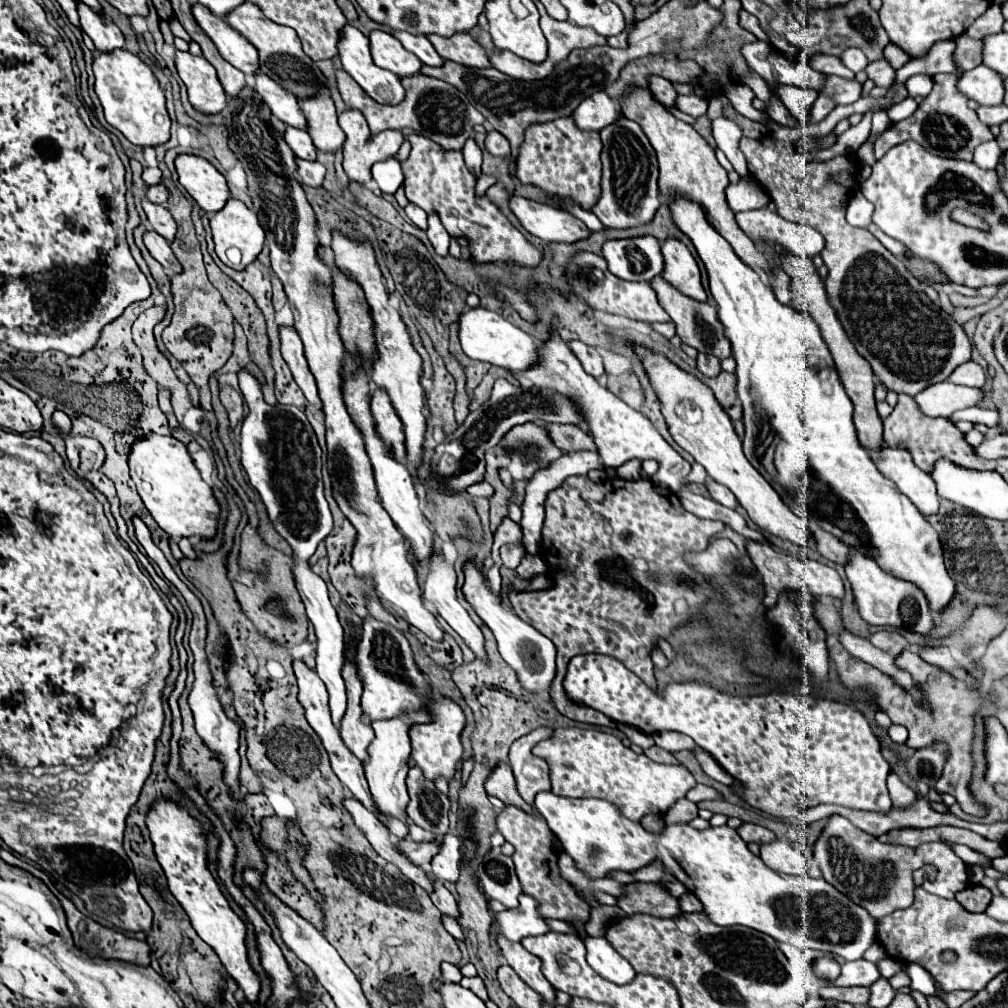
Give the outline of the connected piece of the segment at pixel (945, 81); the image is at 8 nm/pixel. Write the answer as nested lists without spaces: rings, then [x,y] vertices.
[[[937,74],[937,76],[933,76],[933,82],[935,82],[935,86],[933,86],[931,94],[919,104],[915,114],[897,124],[891,124],[891,128],[885,130],[881,134],[881,138],[875,142],[875,158],[877,160],[883,158],[887,154],[887,150],[891,150],[891,146],[897,146],[899,142],[915,140],[917,144],[921,144],[927,152],[931,152],[935,156],[957,158],[957,160],[969,162],[973,158],[973,150],[979,144],[995,140],[989,126],[981,124],[975,110],[969,110],[967,96],[957,88],[955,74]]]

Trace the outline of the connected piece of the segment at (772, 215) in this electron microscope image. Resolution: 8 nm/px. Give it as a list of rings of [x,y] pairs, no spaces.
[[[767,208],[739,212],[735,214],[735,220],[739,228],[755,244],[759,242],[765,252],[771,252],[771,246],[779,244],[791,254],[815,258],[825,246],[823,236],[815,228],[787,222],[777,212],[769,212]]]

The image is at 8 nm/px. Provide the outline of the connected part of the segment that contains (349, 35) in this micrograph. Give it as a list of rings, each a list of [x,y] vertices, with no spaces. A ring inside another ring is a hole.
[[[343,26],[339,38],[339,56],[351,78],[379,104],[399,104],[405,98],[399,76],[375,66],[369,38],[355,26]]]

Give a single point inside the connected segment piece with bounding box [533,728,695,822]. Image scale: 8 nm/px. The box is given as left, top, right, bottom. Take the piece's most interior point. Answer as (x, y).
(582, 763)

